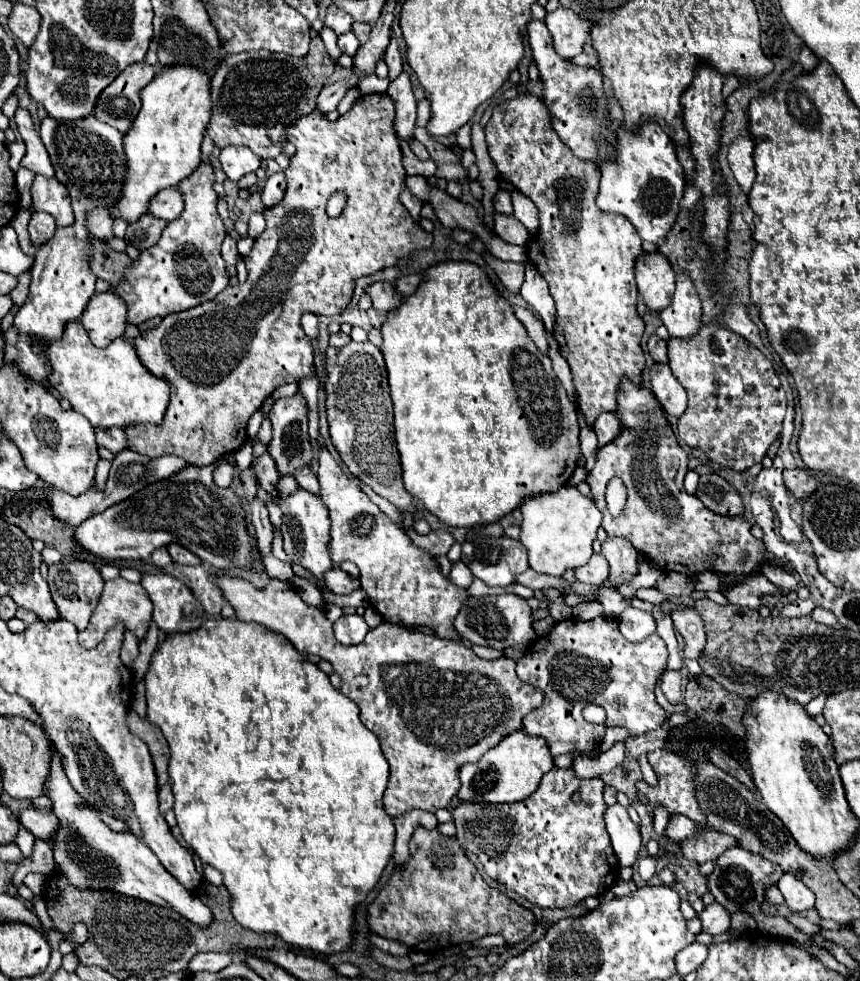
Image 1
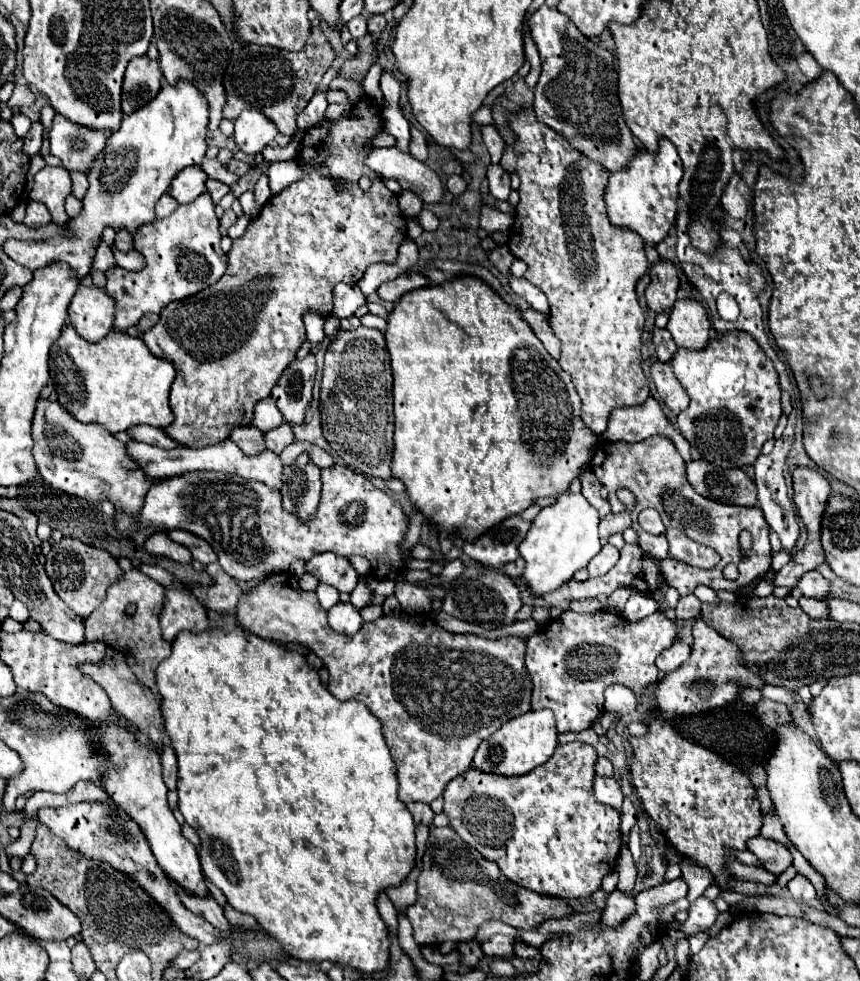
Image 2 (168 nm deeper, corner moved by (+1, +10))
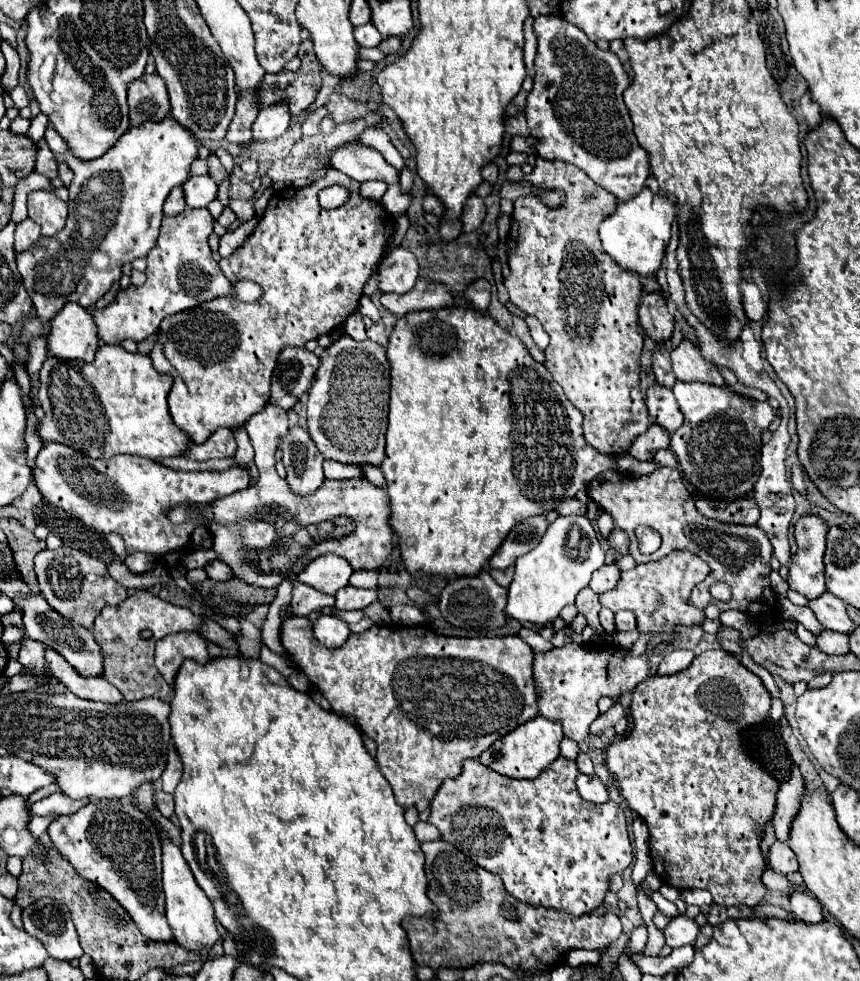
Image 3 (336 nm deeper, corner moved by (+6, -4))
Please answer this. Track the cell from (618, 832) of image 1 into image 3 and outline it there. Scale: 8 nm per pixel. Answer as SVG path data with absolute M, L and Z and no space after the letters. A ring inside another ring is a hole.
M579 774L579 778L575 780L577 782L577 790L579 794L589 800L589 802L595 802L595 804L603 804L609 800L609 794L607 794L607 788L603 786L603 782L593 774L593 776L587 776L587 774Z

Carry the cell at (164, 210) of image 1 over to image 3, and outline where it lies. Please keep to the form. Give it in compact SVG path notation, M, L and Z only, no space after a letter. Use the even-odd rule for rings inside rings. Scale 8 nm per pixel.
M193 176L183 186L187 206L191 208L205 208L217 198L217 184L211 176Z

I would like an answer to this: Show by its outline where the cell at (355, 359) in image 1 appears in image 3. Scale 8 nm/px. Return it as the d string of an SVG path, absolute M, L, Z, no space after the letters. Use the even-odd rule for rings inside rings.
M341 336L335 344L325 348L321 354L321 366L315 372L313 386L309 388L307 400L307 428L325 458L339 460L343 464L375 464L381 466L385 452L385 430L387 430L387 408L389 408L389 362L385 348L371 342L355 342L351 336Z

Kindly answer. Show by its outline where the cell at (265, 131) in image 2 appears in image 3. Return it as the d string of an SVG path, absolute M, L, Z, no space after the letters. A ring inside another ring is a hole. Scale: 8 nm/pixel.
M287 100L271 104L263 108L253 124L253 140L267 142L281 136L291 122L291 112L287 108Z

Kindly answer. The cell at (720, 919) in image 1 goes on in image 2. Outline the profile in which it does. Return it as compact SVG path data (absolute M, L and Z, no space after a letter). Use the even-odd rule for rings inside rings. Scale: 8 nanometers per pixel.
M700 896L692 906L690 906L690 916L686 922L682 922L682 932L684 934L698 934L706 932L718 918L718 910L714 902L706 896Z

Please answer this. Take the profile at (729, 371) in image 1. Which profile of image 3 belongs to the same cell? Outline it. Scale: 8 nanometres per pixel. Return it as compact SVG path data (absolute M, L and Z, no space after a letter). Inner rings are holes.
M677 382L673 386L677 404L685 416L683 426L671 436L671 450L683 478L695 494L721 500L749 496L761 476L761 432L771 426L777 412L769 402L747 402L731 388L715 388L701 382Z

